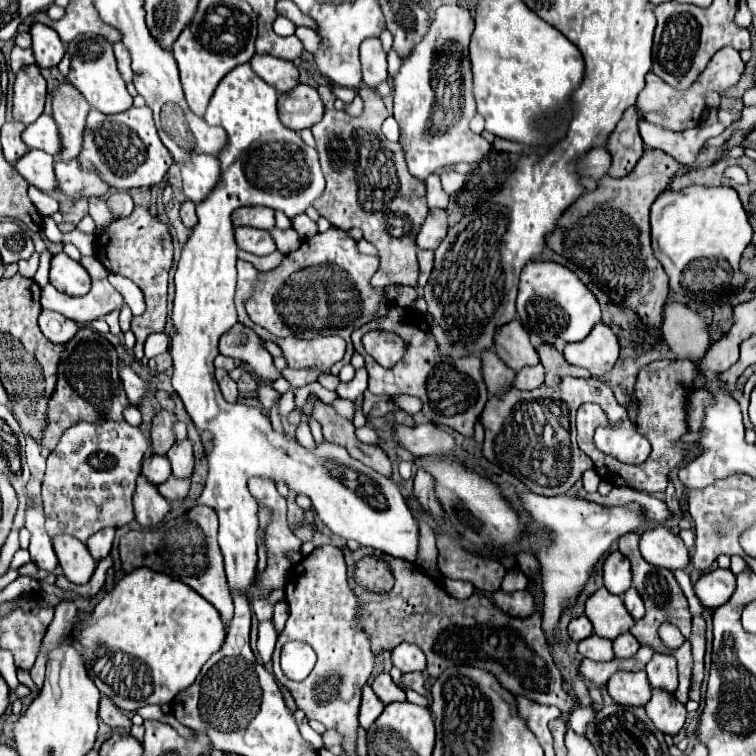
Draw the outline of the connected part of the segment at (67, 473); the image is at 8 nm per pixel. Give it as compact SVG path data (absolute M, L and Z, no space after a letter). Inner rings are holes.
M81 421L81 423L77 423L75 427L71 427L71 429L61 437L57 449L47 457L47 471L45 471L45 479L43 479L43 507L45 507L45 531L47 531L47 535L49 535L51 539L53 539L55 535L71 535L71 537L77 537L79 541L85 543L93 533L97 533L97 531L101 531L101 529L105 529L105 527L117 529L117 527L123 527L123 525L131 523L131 521L135 519L131 495L133 495L133 491L135 491L135 479L137 479L139 473L141 473L141 459L143 459L143 455L145 455L147 449L149 449L149 439L141 433L139 427L131 427L129 423L99 421L99 423L91 425L91 423Z

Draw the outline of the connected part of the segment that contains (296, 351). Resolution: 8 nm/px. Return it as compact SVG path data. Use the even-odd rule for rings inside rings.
M255 325L255 331L261 339L273 341L283 349L283 355L287 359L287 367L291 369L305 369L305 367L317 367L321 373L329 373L331 365L343 359L345 353L345 341L339 335L327 335L327 337L315 337L306 339L302 337L273 337L267 329Z

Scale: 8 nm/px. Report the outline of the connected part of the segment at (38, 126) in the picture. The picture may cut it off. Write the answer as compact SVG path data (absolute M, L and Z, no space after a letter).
M41 115L35 123L27 125L21 139L29 149L41 149L51 155L59 153L59 133L53 117L49 115Z

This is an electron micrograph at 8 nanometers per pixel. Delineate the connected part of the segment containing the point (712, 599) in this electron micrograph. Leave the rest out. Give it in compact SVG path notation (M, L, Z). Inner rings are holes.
M729 569L709 571L699 577L693 591L705 609L717 609L731 599L735 591L735 575Z

